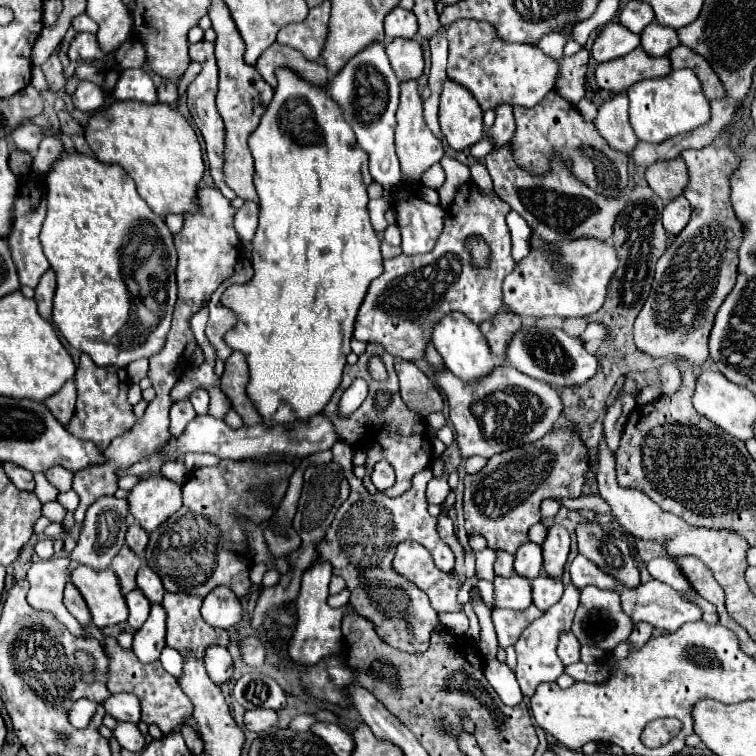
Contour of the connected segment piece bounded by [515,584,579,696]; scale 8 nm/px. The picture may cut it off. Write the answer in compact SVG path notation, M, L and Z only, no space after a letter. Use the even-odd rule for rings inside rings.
M569 584L569 586L565 586L561 600L557 604L553 604L541 618L531 622L523 630L521 638L517 640L517 644L515 644L515 650L517 650L515 674L517 674L517 682L519 682L525 696L531 696L539 682L553 682L559 678L559 674L563 674L563 662L559 662L559 656L555 652L557 638L563 630L571 628L571 620L573 620L577 606L579 606L579 588Z

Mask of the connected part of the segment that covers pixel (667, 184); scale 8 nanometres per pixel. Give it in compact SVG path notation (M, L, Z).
M675 158L675 160L661 160L661 162L647 166L645 178L647 178L651 190L659 198L669 202L683 194L689 174L687 174L685 162L681 158Z

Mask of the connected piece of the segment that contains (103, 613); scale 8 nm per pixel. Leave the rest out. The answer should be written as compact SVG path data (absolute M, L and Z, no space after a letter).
M77 566L71 572L71 582L85 598L91 612L91 622L97 628L127 620L127 604L111 568L91 570L89 566Z

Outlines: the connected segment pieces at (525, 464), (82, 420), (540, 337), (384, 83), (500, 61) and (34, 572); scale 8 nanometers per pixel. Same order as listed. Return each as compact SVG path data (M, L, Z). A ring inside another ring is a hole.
M551 430L541 440L533 442L531 446L511 448L503 454L497 454L495 458L489 458L487 466L477 474L465 476L465 530L469 536L483 536L487 540L487 546L493 550L505 550L509 554L515 554L521 544L525 544L527 532L533 524L541 520L541 500L545 498L579 498L583 490L583 476L589 468L585 460L587 448L581 442L581 438L573 430Z
M81 354L81 362L77 366L73 380L77 386L77 408L75 408L71 426L67 426L67 430L73 436L81 440L91 440L101 450L105 450L113 438L125 434L135 426L137 418L133 414L133 406L127 402L129 378L123 368L117 368L117 366L99 368L95 366L95 362L91 362L87 354Z
M533 320L531 324L527 322L521 330L517 330L511 340L507 342L507 350L505 350L505 364L517 368L519 372L565 388L565 386L577 386L587 382L595 370L597 370L597 360L593 354L589 354L581 342L581 338L569 336L567 332L563 332L561 328L539 328Z
M371 42L357 52L341 72L329 82L329 94L343 110L345 122L351 124L359 146L369 156L369 172L383 188L391 188L401 182L401 168L395 154L395 110L399 102L399 78L391 70L383 42Z
M459 20L447 30L449 40L449 64L447 76L463 84L477 98L483 110L495 104L511 106L535 106L551 90L555 90L559 78L559 60L547 56L533 44L507 44L495 38L495 30L487 22Z
M67 556L35 562L27 572L27 580L31 584L27 600L37 610L57 614L59 620L63 620L65 626L71 628L75 636L83 636L85 632L81 630L81 624L63 606L63 588L69 582L67 566L69 566Z

